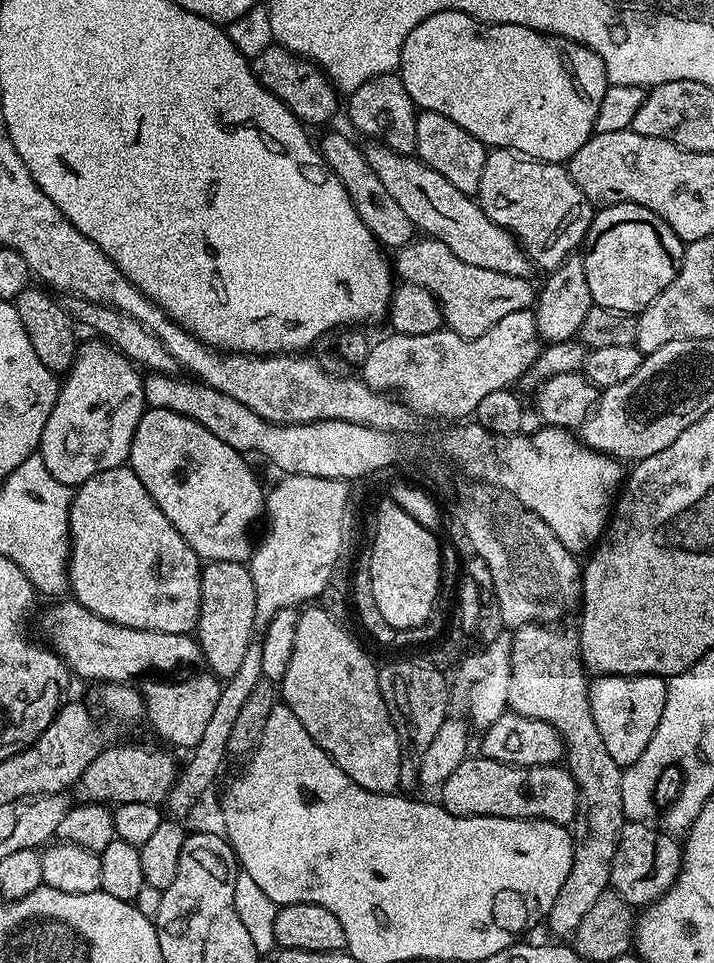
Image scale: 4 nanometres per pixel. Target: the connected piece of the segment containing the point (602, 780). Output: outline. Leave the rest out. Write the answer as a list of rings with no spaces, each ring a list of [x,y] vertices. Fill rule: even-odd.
[[[523,624],[512,632],[508,707],[526,718],[538,718],[538,722],[546,722],[554,726],[554,730],[558,730],[564,740],[567,770],[580,791],[580,811],[574,821],[574,858],[570,874],[562,884],[558,898],[554,898],[554,906],[546,917],[546,925],[548,924],[556,938],[568,938],[576,933],[590,906],[594,906],[594,902],[598,902],[598,898],[602,898],[602,894],[609,891],[610,870],[620,832],[626,823],[622,810],[622,769],[618,762],[614,762],[614,758],[610,758],[610,750],[606,750],[606,745],[602,743],[602,734],[598,734],[598,726],[592,721],[592,702],[588,698],[589,683],[584,662],[580,658],[580,645],[573,633],[571,636],[570,633],[563,632],[560,626],[550,624]]]

